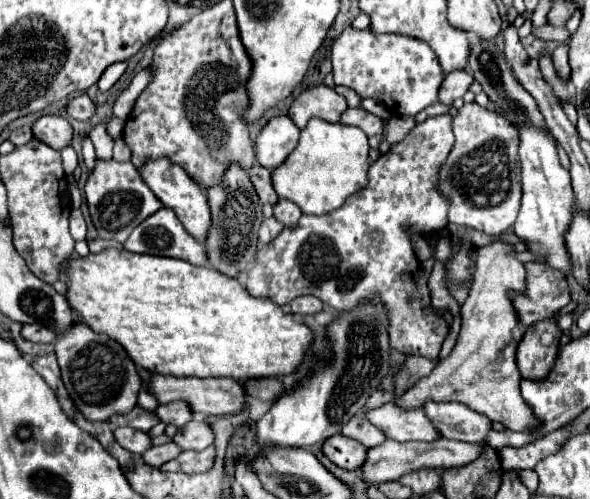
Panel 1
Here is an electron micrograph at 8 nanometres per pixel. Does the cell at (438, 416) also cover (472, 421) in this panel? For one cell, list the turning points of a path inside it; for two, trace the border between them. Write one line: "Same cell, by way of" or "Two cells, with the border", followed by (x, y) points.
Same cell, by way of (445, 419), (461, 416)

